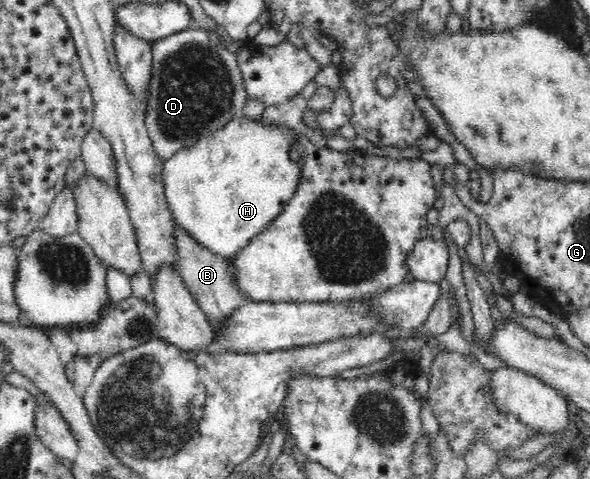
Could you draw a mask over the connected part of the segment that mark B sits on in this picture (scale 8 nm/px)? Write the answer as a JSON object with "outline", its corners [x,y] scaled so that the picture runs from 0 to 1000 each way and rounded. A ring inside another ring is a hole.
{"outline":[[[295,461],[295,497],[298,497],[298,559],[308,576],[315,603],[329,618],[342,649],[351,658],[356,681],[369,689],[385,674],[393,653],[407,641],[414,628],[400,593],[393,589],[393,576],[386,568],[386,541],[359,528],[331,499],[325,499]]]}

